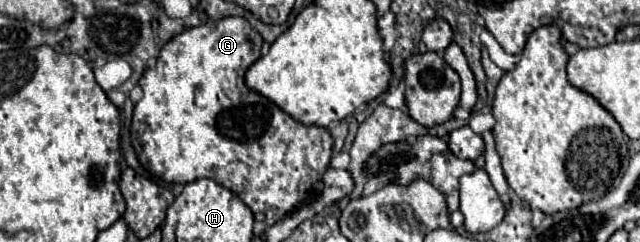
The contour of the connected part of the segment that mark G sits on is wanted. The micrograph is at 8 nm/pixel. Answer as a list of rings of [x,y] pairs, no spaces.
[[[241,16],[219,18],[195,28],[187,28],[171,38],[159,52],[157,66],[145,70],[139,80],[143,98],[135,104],[133,136],[143,166],[165,182],[189,184],[197,178],[213,178],[229,188],[253,212],[257,222],[277,224],[301,206],[313,202],[323,190],[323,172],[333,156],[333,136],[327,128],[305,126],[285,114],[269,98],[253,92],[245,84],[245,72],[261,58],[263,38]]]

